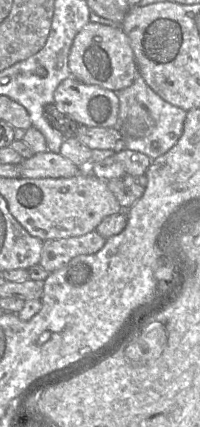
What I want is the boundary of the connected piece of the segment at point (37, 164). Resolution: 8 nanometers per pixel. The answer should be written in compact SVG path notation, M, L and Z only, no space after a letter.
M36 153L21 163L21 178L70 178L81 174L80 167L60 153Z

